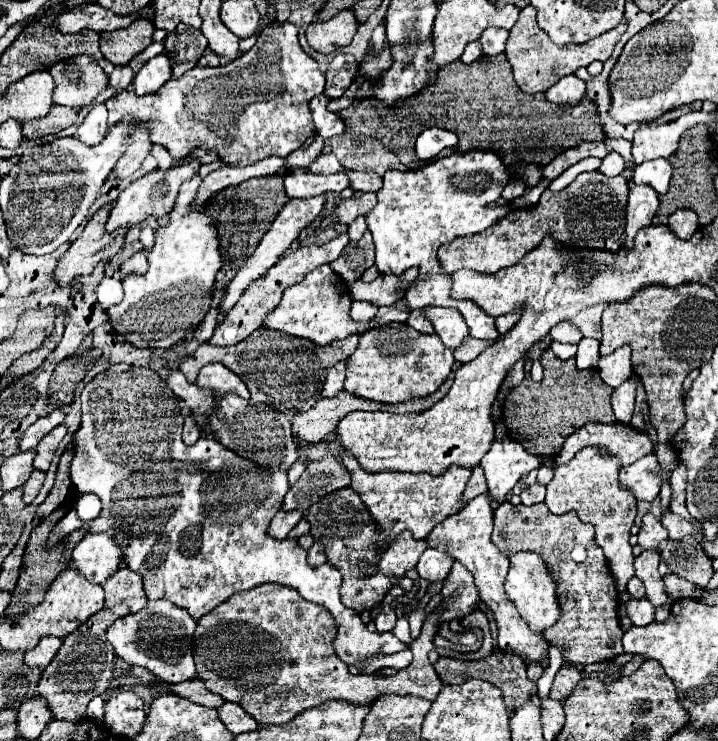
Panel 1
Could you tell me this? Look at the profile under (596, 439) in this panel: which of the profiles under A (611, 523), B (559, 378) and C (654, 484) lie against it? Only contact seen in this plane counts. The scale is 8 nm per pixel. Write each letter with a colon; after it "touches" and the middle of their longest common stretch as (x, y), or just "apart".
A: touches (588, 446)
B: touches (581, 427)
C: touches (638, 459)

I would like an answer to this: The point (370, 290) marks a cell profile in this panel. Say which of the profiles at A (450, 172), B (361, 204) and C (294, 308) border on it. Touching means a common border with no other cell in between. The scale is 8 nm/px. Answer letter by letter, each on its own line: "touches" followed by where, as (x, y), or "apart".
A: touches (390, 274)
B: apart
C: touches (349, 293)

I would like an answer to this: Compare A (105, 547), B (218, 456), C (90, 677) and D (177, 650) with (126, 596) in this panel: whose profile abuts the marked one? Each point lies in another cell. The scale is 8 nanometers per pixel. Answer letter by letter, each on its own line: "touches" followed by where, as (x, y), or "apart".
A: touches (112, 574)
B: touches (141, 580)
C: touches (117, 605)
D: touches (139, 609)

